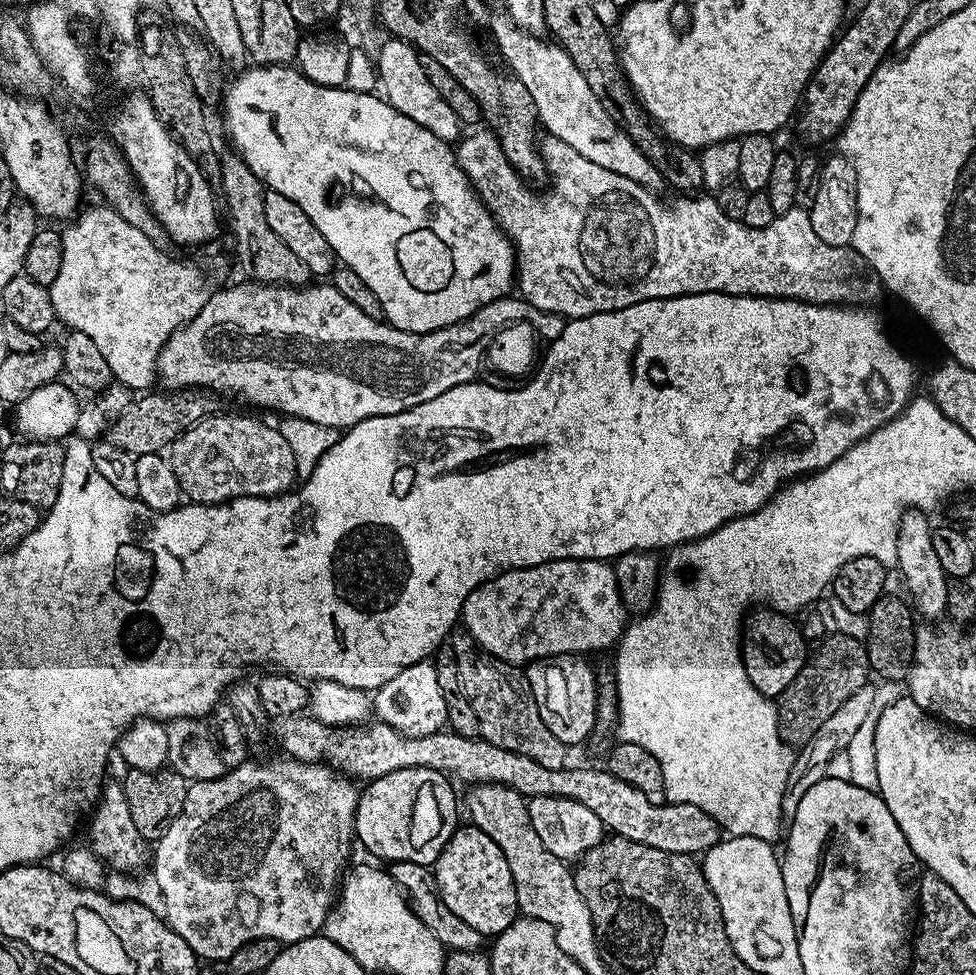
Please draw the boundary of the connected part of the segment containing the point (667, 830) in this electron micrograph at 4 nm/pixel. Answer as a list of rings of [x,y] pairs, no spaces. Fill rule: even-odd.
[[[294,714],[294,715],[276,715],[269,717],[266,722],[266,731],[267,737],[271,740],[273,745],[276,744],[278,747],[282,748],[285,752],[283,752],[289,759],[293,760],[300,760],[306,761],[308,763],[325,763],[329,767],[335,768],[336,771],[340,771],[346,776],[359,780],[360,778],[362,782],[367,782],[370,780],[377,780],[377,778],[381,777],[383,774],[390,774],[394,770],[400,769],[410,769],[410,768],[426,768],[426,769],[434,769],[438,770],[439,772],[443,772],[445,775],[454,777],[457,781],[458,779],[466,782],[465,784],[473,784],[473,783],[492,783],[492,784],[502,784],[506,785],[508,788],[514,789],[517,793],[525,798],[531,798],[533,796],[558,796],[558,797],[568,797],[574,801],[580,801],[588,810],[593,810],[594,814],[598,815],[598,818],[601,822],[603,822],[604,826],[613,834],[618,835],[620,837],[629,838],[629,840],[634,842],[641,842],[642,845],[646,846],[653,846],[653,848],[658,850],[667,850],[670,853],[686,853],[688,855],[701,855],[707,852],[709,849],[713,848],[717,842],[722,838],[722,830],[715,819],[712,816],[706,814],[701,807],[693,806],[690,803],[674,803],[669,804],[667,802],[653,802],[649,799],[649,797],[642,793],[640,790],[634,789],[634,786],[630,786],[629,783],[622,782],[621,779],[614,778],[612,774],[610,774],[607,769],[601,768],[571,768],[565,766],[563,768],[559,768],[558,770],[549,770],[546,766],[541,766],[538,762],[534,762],[532,758],[526,758],[525,755],[514,754],[513,751],[502,750],[501,747],[494,746],[492,743],[488,743],[482,739],[466,739],[462,738],[461,735],[456,734],[451,730],[441,730],[435,732],[434,734],[430,735],[422,735],[422,736],[408,736],[403,735],[398,731],[395,731],[393,727],[386,726],[385,724],[381,724],[379,722],[374,722],[371,724],[363,724],[363,725],[345,725],[342,727],[341,725],[328,725],[326,723],[322,723],[316,717],[310,714]]]

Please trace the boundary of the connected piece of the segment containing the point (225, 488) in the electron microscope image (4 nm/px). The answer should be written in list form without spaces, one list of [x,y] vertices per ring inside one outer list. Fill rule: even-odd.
[[[208,416],[190,430],[186,430],[170,446],[174,474],[178,474],[180,491],[194,504],[222,504],[243,496],[281,496],[297,483],[296,463],[286,438],[279,427],[263,424],[252,416]]]

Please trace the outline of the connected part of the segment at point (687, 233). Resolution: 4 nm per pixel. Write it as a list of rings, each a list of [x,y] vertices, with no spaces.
[[[478,130],[469,131],[472,133],[469,134],[468,140],[461,139],[455,145],[456,161],[460,163],[460,169],[464,171],[466,178],[472,184],[472,189],[480,195],[480,201],[487,206],[488,213],[495,218],[496,225],[512,241],[516,258],[514,284],[518,289],[519,299],[543,312],[553,312],[565,318],[593,316],[603,312],[622,310],[626,306],[634,306],[638,302],[646,302],[647,300],[665,300],[671,296],[689,296],[690,294],[702,294],[703,292],[725,292],[728,296],[770,296],[782,300],[805,300],[808,304],[868,306],[873,303],[872,299],[879,292],[882,292],[880,280],[876,277],[875,272],[866,271],[864,259],[851,246],[847,248],[826,246],[826,242],[822,242],[822,238],[818,238],[818,234],[814,234],[814,228],[810,226],[807,211],[799,207],[777,214],[774,222],[770,222],[770,226],[765,228],[748,228],[741,224],[739,220],[726,218],[726,214],[722,214],[722,210],[718,206],[715,195],[712,194],[696,194],[691,198],[676,198],[680,200],[674,201],[671,208],[670,205],[663,204],[659,200],[661,197],[657,193],[638,186],[638,182],[630,182],[630,178],[622,178],[622,174],[614,174],[614,170],[606,170],[602,166],[597,166],[595,162],[590,162],[590,158],[582,158],[582,154],[578,154],[578,150],[566,146],[566,142],[549,135],[543,137],[539,149],[541,156],[544,158],[546,176],[550,184],[552,180],[552,189],[539,196],[536,193],[539,191],[533,190],[529,185],[525,184],[520,179],[520,175],[514,170],[514,166],[510,166],[496,133],[491,130],[474,131]]]

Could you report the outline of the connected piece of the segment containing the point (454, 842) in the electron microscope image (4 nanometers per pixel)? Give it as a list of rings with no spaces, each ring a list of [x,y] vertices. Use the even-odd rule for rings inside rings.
[[[468,822],[457,827],[436,859],[436,891],[442,902],[485,938],[495,938],[505,932],[517,919],[516,891],[510,866],[498,850],[498,842],[475,824]]]

